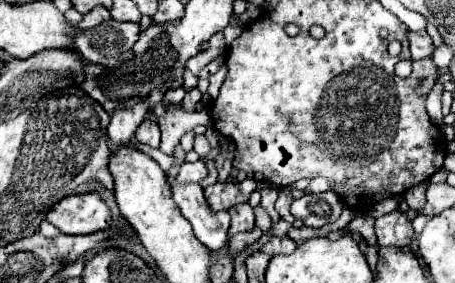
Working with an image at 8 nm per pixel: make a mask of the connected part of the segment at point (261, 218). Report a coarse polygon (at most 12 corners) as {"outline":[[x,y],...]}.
{"outline":[[261,205],[253,207],[255,225],[263,233],[271,227],[271,217]]}

